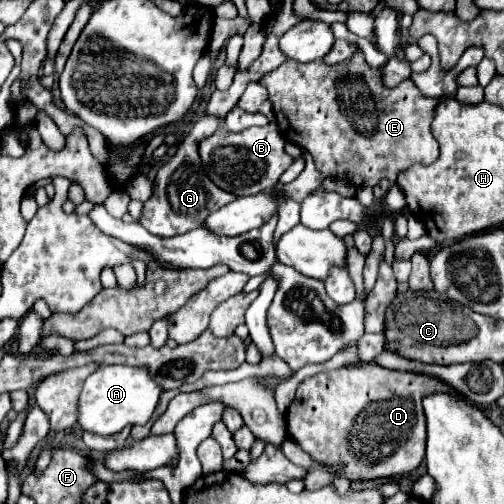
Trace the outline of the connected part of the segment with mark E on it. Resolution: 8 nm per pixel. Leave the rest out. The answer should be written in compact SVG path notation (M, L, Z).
M357 50L349 60L333 66L323 60L307 64L285 60L285 64L265 74L261 78L261 84L269 90L269 100L273 104L281 136L285 136L287 142L297 144L301 150L309 152L323 176L345 174L357 188L373 188L381 178L395 182L397 174L411 164L433 164L439 156L439 144L431 134L431 122L439 100L423 96L413 80L403 80L399 86L387 88L381 78L381 68L371 68L361 50Z

